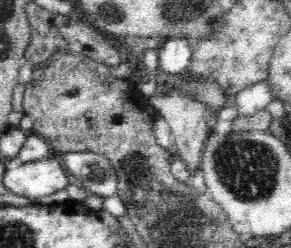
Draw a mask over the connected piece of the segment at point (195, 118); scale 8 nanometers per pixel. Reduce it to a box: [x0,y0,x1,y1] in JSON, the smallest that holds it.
[148,88,212,170]

